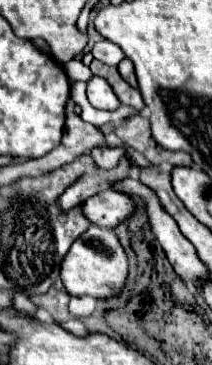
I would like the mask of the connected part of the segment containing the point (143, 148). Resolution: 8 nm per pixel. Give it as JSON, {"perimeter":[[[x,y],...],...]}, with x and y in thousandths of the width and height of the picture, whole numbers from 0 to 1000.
{"perimeter":[[[627,312],[590,329],[590,340],[542,345],[542,367],[561,373],[561,384],[590,400],[675,422],[703,438],[703,449],[797,444],[807,455],[901,455],[901,427],[892,422],[797,416],[722,384],[712,356],[703,356],[703,329],[675,323],[665,312]]]}

